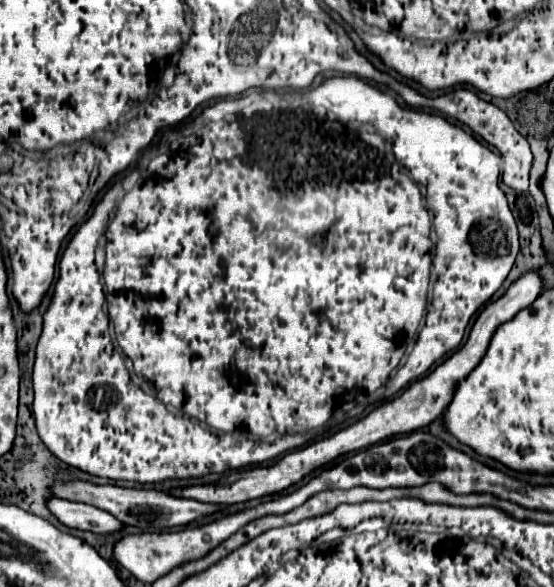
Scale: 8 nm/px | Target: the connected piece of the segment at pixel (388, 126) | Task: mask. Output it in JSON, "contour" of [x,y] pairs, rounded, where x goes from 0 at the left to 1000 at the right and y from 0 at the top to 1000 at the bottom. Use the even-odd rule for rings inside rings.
{"contour":[[[641,128],[587,135],[578,147],[560,157],[498,160],[484,153],[484,157],[451,157],[437,167],[397,170],[386,181],[368,184],[365,194],[343,208],[343,225],[307,242],[300,259],[278,266],[267,279],[249,276],[242,286],[242,300],[245,300],[245,313],[238,317],[235,327],[220,334],[213,351],[209,351],[209,341],[213,341],[213,313],[209,313],[209,320],[199,320],[191,327],[191,334],[173,348],[166,368],[126,405],[112,433],[112,443],[108,443],[108,470],[97,487],[94,514],[79,535],[76,569],[65,589],[61,641],[58,641],[61,712],[65,712],[65,733],[69,733],[72,750],[116,790],[141,797],[148,804],[159,804],[166,811],[195,814],[195,818],[285,825],[296,818],[365,814],[372,807],[404,807],[412,801],[466,794],[531,763],[549,760],[552,746],[545,739],[585,726],[599,712],[606,695],[617,695],[625,705],[632,705],[632,712],[650,709],[664,688],[679,685],[679,675],[675,675],[679,664],[695,658],[695,676],[706,678],[729,663],[733,654],[758,644],[801,603],[816,600],[834,583],[834,572],[841,566],[848,542],[906,487],[939,426],[931,375],[917,354],[917,341],[910,327],[899,320],[903,266],[892,262],[881,249],[866,245],[852,228],[838,225],[830,215],[812,211],[801,198],[722,181],[711,164],[682,153],[675,145]],[[747,307],[769,317],[769,341],[782,365],[782,375],[785,375],[783,383],[791,388],[791,414],[785,419],[780,446],[776,446],[780,412],[773,405],[776,371],[769,361],[769,348],[762,348],[762,330]],[[188,395],[191,395],[191,443],[188,443],[184,474],[188,474],[188,491],[191,491],[195,538],[188,532],[181,470],[170,453],[170,426]],[[776,463],[780,470],[787,470],[780,528],[769,535],[765,559],[755,566],[755,583],[747,586],[733,620],[718,630],[718,644],[704,644],[708,630],[718,624],[718,617],[733,603],[733,583],[751,572],[755,552],[762,545],[762,532],[769,528]],[[195,542],[199,549],[206,549],[206,562],[213,566],[224,562],[224,576],[209,576],[209,583],[217,586],[227,606],[231,603],[278,606],[282,627],[278,627],[274,644],[264,644],[264,637],[244,637],[256,651],[269,654],[276,664],[274,673],[260,671],[235,651],[227,610],[224,603],[209,600],[199,579]],[[305,688],[319,700],[327,700],[332,709],[325,710],[303,700],[301,690]],[[498,736],[502,736],[502,750],[484,753],[484,743]]]}

